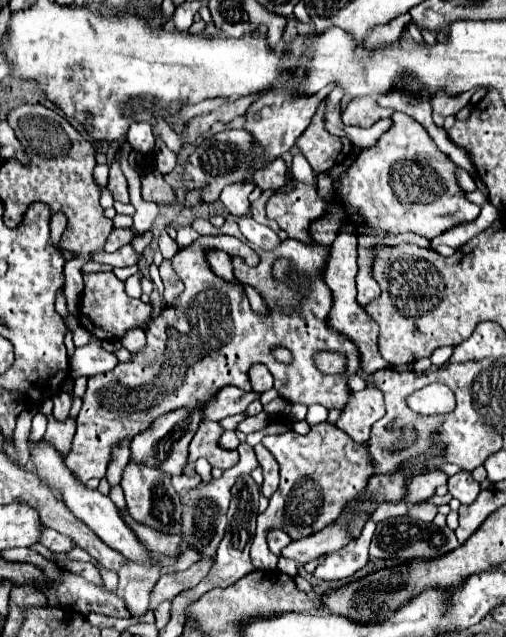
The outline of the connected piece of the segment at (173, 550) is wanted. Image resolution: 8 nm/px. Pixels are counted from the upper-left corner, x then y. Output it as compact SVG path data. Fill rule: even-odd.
M125 513L123 517L125 517L125 521L129 523L129 527L137 533L137 537L141 537L141 543L143 543L149 551L153 551L153 553L157 553L157 555L167 555L167 557L171 557L171 559L179 557L179 553L181 553L181 543L183 543L179 537L169 537L169 535L157 533L155 529L147 529L145 525L137 525L127 513Z

